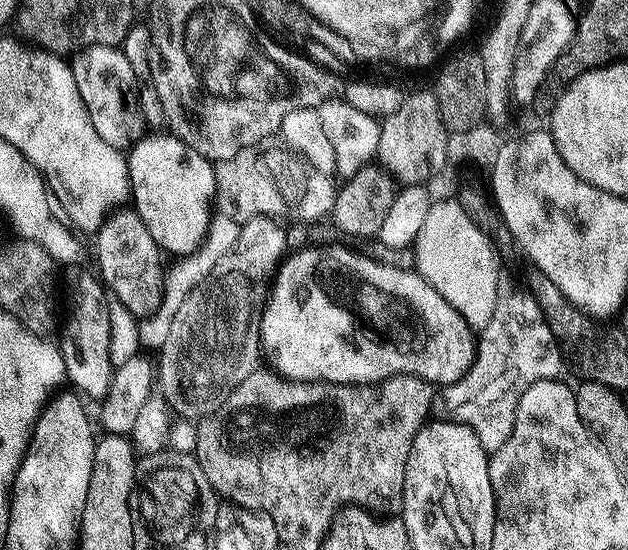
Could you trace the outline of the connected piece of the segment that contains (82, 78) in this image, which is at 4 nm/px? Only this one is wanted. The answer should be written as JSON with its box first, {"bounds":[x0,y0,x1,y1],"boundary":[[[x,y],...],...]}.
{"bounds":[73,44,144,149],"boundary":[[[97,44],[82,49],[80,56],[78,59],[86,61],[73,61],[74,77],[80,98],[92,118],[92,126],[96,126],[96,134],[100,134],[108,146],[129,149],[144,135],[142,104],[138,101],[139,77],[135,76],[132,66],[128,66],[128,58],[124,58],[121,47]]]}

